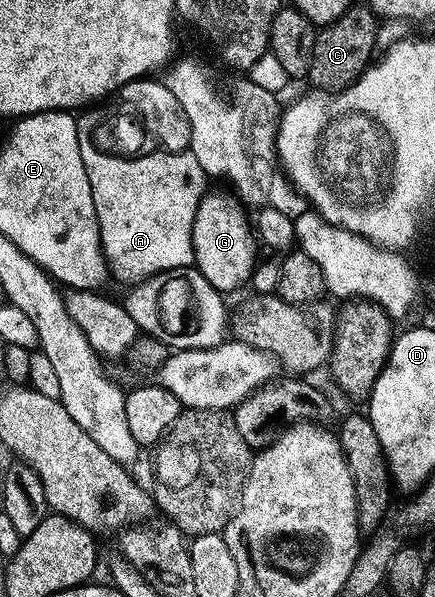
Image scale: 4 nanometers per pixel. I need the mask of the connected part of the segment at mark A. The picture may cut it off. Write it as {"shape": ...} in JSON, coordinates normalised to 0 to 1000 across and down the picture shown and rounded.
{"shape":[[[193,201],[177,206],[177,226],[182,228],[182,248],[191,261],[191,275],[200,281],[200,302],[209,302],[209,322],[218,335],[218,355],[223,357],[223,374],[228,375],[228,389],[232,390],[232,419],[241,425],[244,441],[255,447],[255,459],[271,466],[278,472],[297,472],[294,476],[313,476],[343,466],[352,459],[375,459],[393,452],[409,452],[423,446],[444,446],[444,377],[448,375],[448,355],[457,348],[462,333],[476,323],[476,293],[467,281],[453,278],[453,271],[441,261],[375,261],[379,265],[361,265],[359,256],[338,258],[331,263],[271,263],[264,258],[248,258],[221,246],[214,240],[207,206]]]}

